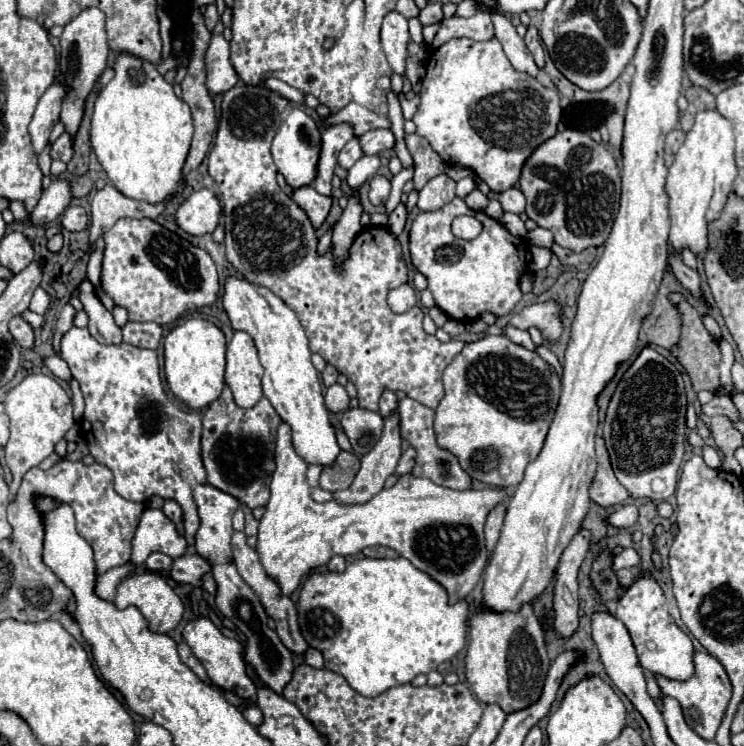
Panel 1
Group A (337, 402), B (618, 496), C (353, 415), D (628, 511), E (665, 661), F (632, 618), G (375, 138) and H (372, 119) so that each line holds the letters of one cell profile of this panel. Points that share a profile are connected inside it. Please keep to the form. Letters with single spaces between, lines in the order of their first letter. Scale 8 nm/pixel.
A
B
C
D
E F
G
H

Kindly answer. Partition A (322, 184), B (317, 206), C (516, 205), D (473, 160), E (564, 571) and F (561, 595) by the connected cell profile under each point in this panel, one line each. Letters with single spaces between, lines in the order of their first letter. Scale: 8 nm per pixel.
A
B
C
D
E F

